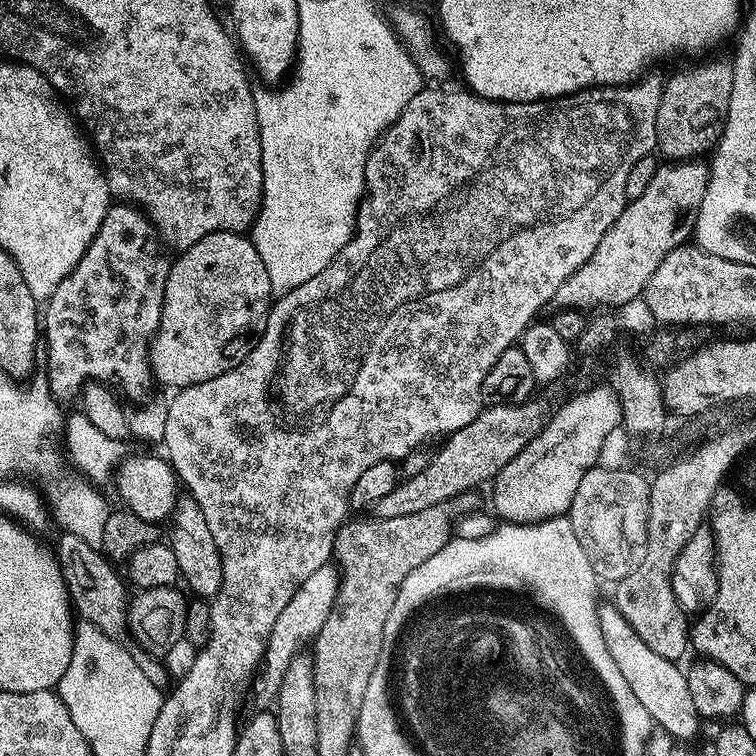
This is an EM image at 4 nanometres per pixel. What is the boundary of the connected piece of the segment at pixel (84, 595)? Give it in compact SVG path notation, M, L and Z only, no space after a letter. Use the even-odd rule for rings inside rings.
M61 531L56 540L54 555L56 565L64 579L68 591L68 599L80 620L98 626L107 636L120 638L128 627L128 602L130 592L124 589L125 581L115 572L113 563L108 560L95 544L82 542L78 534Z

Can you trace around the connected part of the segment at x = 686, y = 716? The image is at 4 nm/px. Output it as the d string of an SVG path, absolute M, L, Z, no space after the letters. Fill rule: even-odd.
M608 602L608 604L599 605L598 626L602 626L602 639L606 641L606 650L610 650L610 658L614 658L614 666L618 666L622 678L626 678L626 686L630 686L634 698L638 698L638 702L646 706L646 714L650 714L652 723L662 726L676 742L692 742L688 740L695 738L696 731L702 727L702 721L696 712L694 698L690 698L690 686L685 669L683 667L680 669L681 665L675 660L667 660L662 658L662 654L654 654L654 650L650 650L650 646L646 646L646 642L642 642L642 638L634 634L634 628L622 618L615 603Z

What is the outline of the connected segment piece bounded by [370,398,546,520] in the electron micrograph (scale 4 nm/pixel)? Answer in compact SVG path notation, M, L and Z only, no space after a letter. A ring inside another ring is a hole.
M539 398L523 400L521 404L494 404L481 408L474 422L462 426L462 430L453 432L441 443L444 445L437 450L436 456L434 452L426 470L414 478L399 481L386 498L378 498L370 510L371 515L381 520L418 514L418 510L428 510L438 502L479 489L479 484L495 481L497 474L543 430L545 423L546 412L544 414L544 404Z

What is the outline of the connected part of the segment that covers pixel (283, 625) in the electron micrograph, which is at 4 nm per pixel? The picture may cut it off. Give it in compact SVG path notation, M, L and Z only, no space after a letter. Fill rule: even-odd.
M331 563L324 564L302 582L301 586L294 592L294 597L290 598L283 608L264 645L264 656L261 659L260 667L253 675L252 696L257 707L269 707L278 697L281 688L283 674L290 664L292 657L301 649L300 644L305 641L315 639L318 630L329 617L329 612L336 601L336 594L339 588L339 571Z

